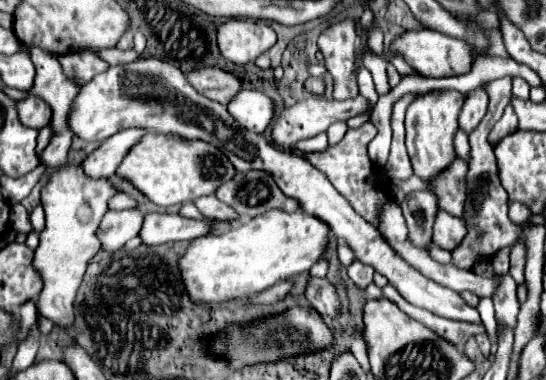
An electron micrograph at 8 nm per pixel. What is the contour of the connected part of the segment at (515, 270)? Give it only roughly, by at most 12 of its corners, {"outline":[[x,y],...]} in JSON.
{"outline":[[514,244],[510,276],[524,282],[524,244]]}

